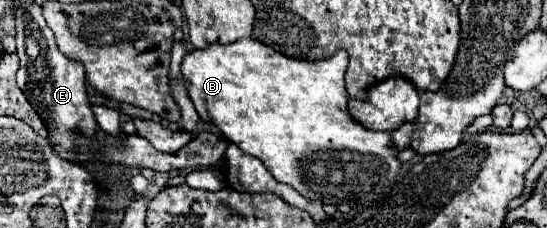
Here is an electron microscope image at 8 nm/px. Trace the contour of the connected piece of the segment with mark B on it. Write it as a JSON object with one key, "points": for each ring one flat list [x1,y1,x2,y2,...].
{"points":[[253,37,229,45,193,49,181,63,181,75,199,117,205,123,215,123,219,133,243,153,261,159,265,169,269,169,279,183,285,183,303,197,315,201,357,205,373,201,377,195,385,193,385,189,393,185,401,163,397,161,397,149,389,145,391,133,369,131,349,117,345,71,345,51,337,51,333,57,321,61,299,61,285,57]]}

